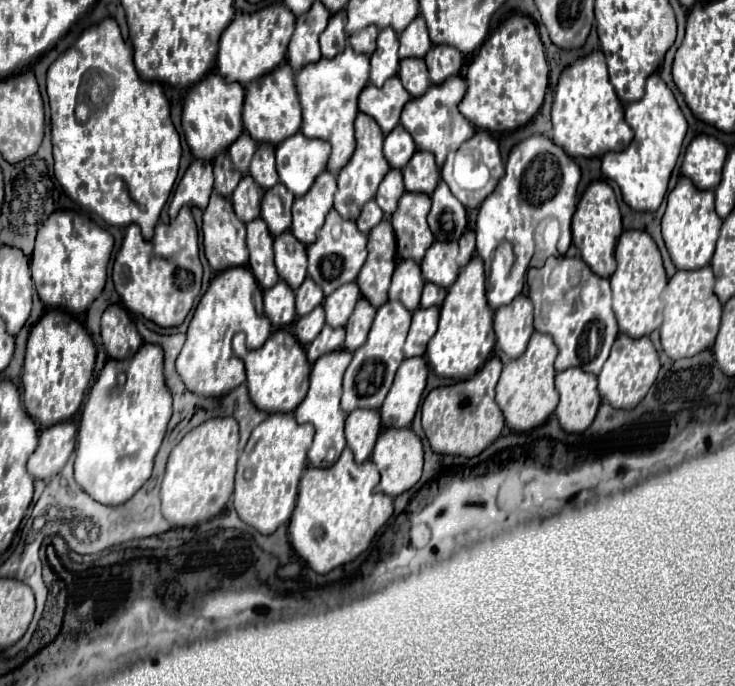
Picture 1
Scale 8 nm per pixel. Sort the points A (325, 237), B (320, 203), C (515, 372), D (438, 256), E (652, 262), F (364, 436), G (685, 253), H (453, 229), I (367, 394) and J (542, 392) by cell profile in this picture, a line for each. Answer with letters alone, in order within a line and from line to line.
A
B
C J
D
E
F
G
H
I

